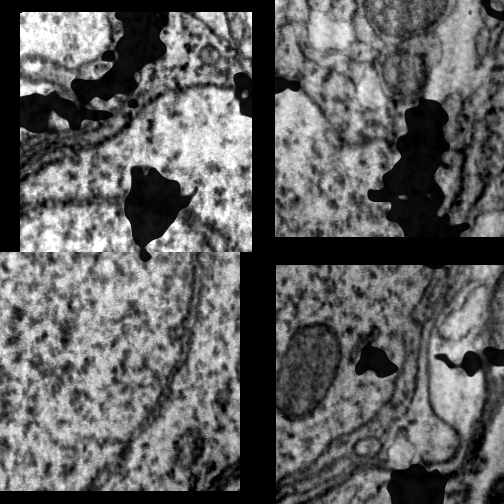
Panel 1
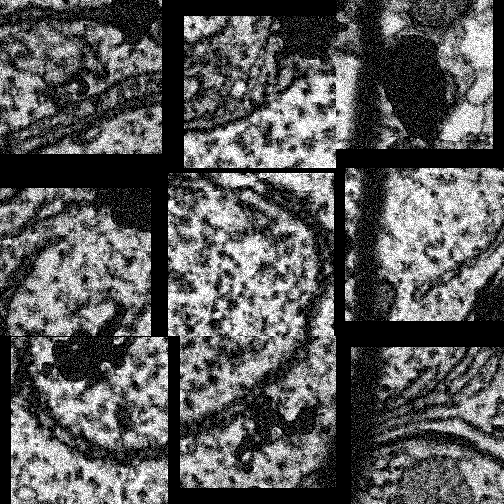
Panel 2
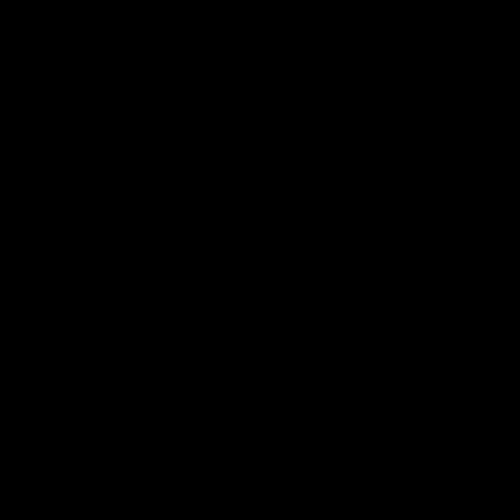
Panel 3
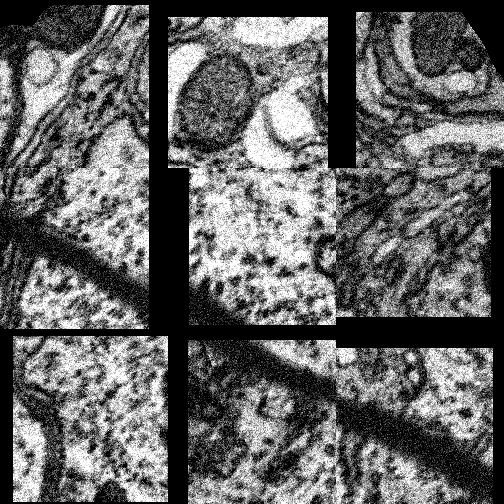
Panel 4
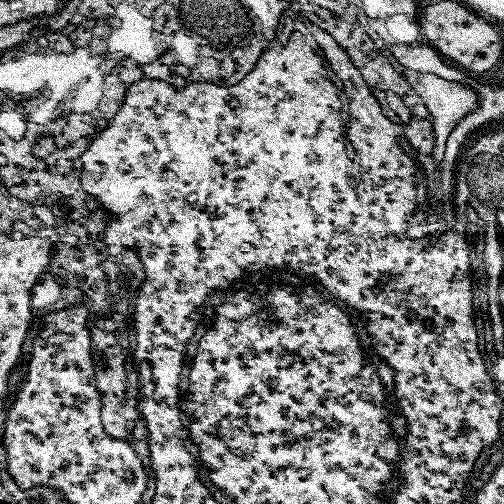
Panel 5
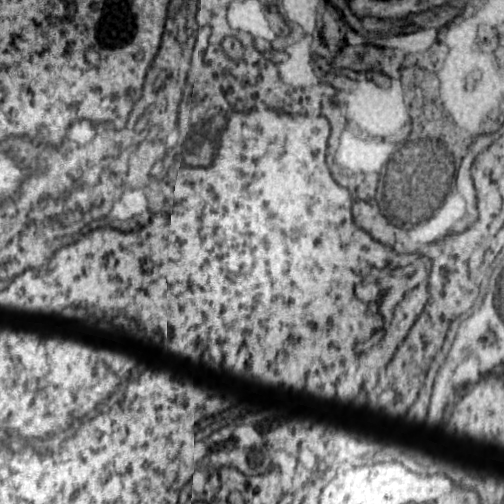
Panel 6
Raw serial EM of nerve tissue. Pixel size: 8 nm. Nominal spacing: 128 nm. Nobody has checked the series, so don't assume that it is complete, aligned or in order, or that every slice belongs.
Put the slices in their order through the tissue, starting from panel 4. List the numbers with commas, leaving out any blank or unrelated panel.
4, 6, 5, 2, 1

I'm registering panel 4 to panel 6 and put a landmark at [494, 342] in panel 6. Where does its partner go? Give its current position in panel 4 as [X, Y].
[41, 68]

